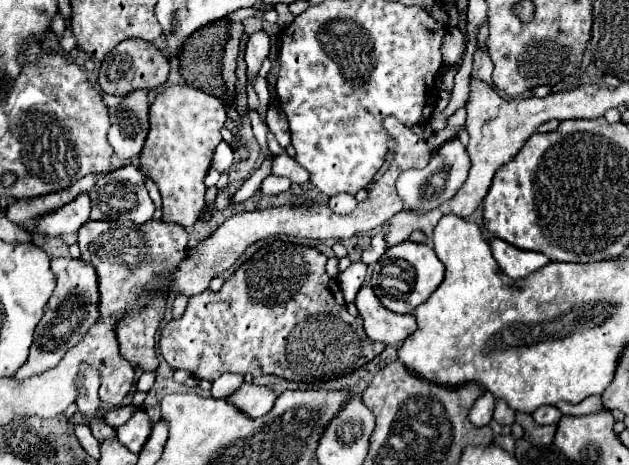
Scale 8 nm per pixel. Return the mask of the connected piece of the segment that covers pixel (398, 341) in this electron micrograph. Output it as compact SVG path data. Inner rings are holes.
M362 287L356 297L356 307L364 317L366 335L372 341L382 341L386 345L402 345L406 337L416 331L414 315L396 315L384 305L380 305L378 297L372 293L372 287Z

